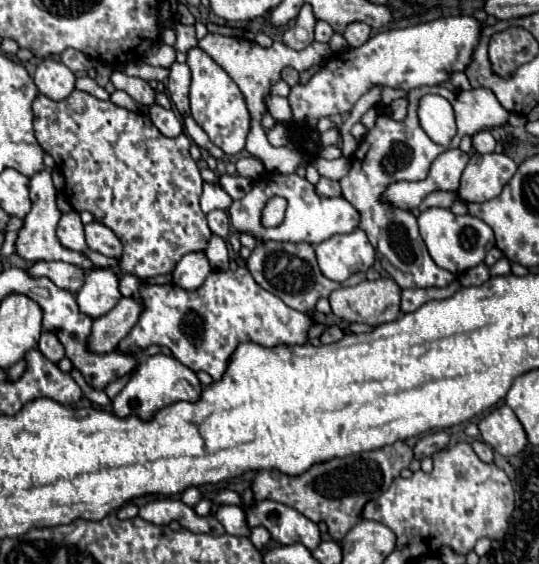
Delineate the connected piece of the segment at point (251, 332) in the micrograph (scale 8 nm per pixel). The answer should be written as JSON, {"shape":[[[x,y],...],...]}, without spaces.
{"shape":[[[238,267],[236,271],[214,271],[208,275],[206,283],[196,291],[184,291],[172,283],[144,285],[132,297],[140,299],[144,309],[132,331],[118,343],[118,349],[122,353],[138,355],[140,349],[146,349],[150,345],[164,345],[174,353],[178,361],[188,365],[192,371],[210,373],[214,381],[220,381],[220,377],[226,373],[228,361],[240,343],[254,341],[262,347],[304,345],[308,343],[308,329],[312,327],[312,319],[306,313],[290,309],[276,295],[268,293],[266,289],[260,289],[260,285],[254,281],[254,277],[248,273],[246,267]]]}

